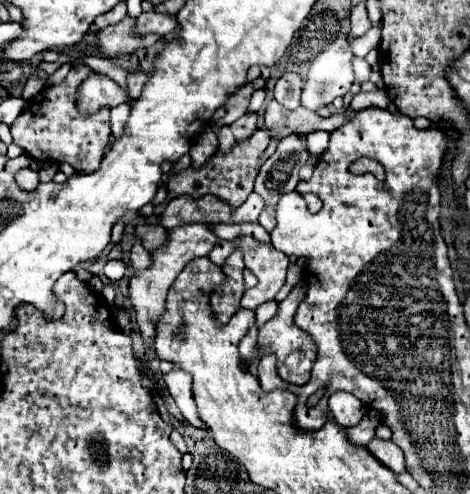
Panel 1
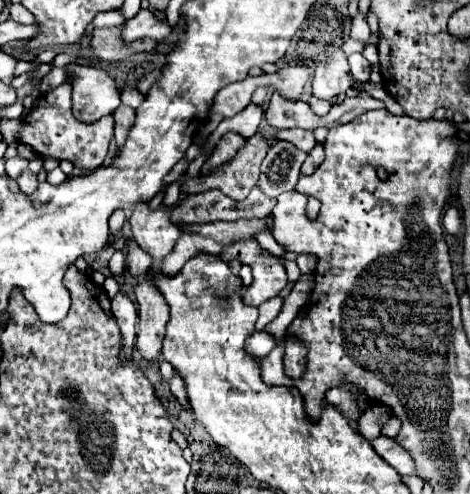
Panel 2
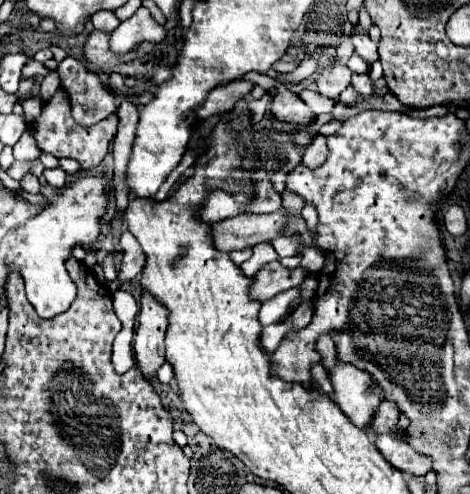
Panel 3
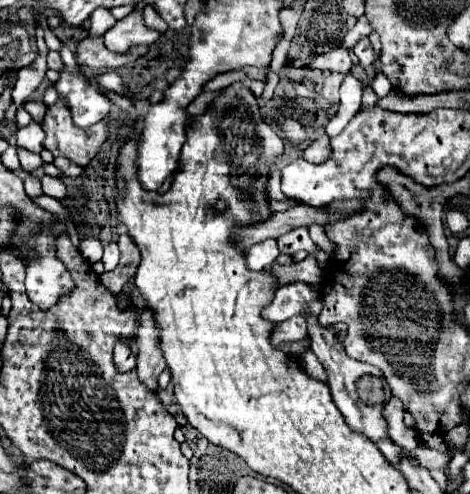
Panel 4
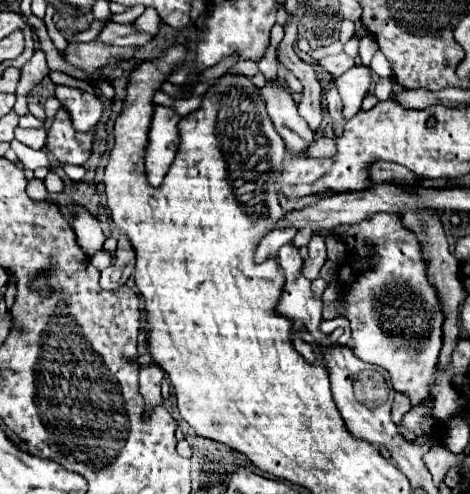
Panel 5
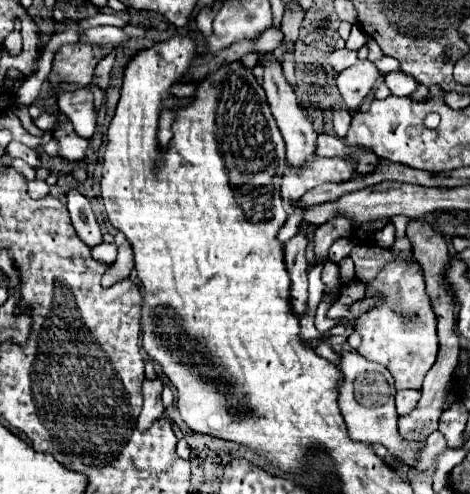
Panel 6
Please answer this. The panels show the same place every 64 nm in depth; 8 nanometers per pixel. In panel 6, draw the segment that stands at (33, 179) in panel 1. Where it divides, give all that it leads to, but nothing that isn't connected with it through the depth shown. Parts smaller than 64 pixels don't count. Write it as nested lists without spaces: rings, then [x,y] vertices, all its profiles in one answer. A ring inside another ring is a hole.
[[[32,180],[28,182],[28,192],[32,198],[42,198],[48,194],[48,184],[42,180]]]

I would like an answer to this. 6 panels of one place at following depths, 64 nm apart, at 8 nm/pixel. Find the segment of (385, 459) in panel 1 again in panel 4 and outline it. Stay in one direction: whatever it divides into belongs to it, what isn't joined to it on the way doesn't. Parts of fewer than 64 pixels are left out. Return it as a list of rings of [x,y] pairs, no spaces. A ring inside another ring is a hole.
[[[384,440],[384,442],[380,442],[380,444],[376,444],[378,448],[380,448],[380,452],[392,462],[392,464],[396,464],[396,460],[400,458],[400,452],[402,452],[402,448],[398,448],[394,442],[390,442],[390,440]],[[418,446],[416,450],[412,450],[412,456],[416,456],[420,460],[420,466],[428,470],[444,470],[450,464],[450,458],[446,452],[440,452],[428,446]]]

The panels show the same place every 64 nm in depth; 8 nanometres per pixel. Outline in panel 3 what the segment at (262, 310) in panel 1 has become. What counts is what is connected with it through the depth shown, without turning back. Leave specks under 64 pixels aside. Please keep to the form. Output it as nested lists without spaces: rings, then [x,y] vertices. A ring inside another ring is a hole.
[[[290,288],[286,292],[280,292],[280,294],[272,296],[272,300],[266,300],[262,304],[262,308],[260,308],[260,322],[262,322],[262,326],[268,326],[268,324],[284,320],[284,316],[292,312],[290,308],[294,308],[292,304],[296,304],[298,298],[302,298],[300,288]]]

